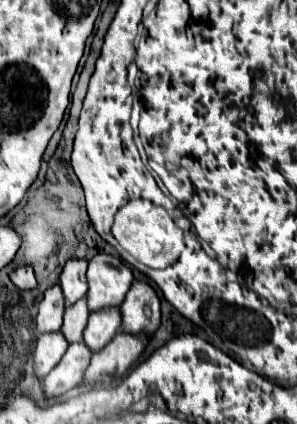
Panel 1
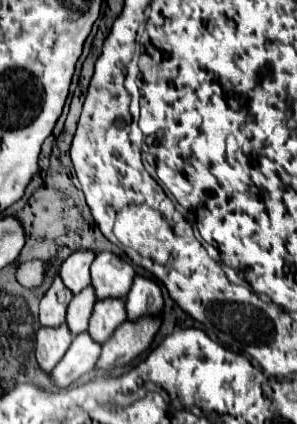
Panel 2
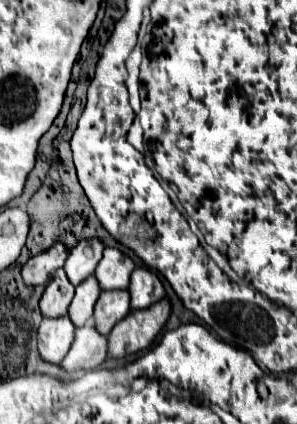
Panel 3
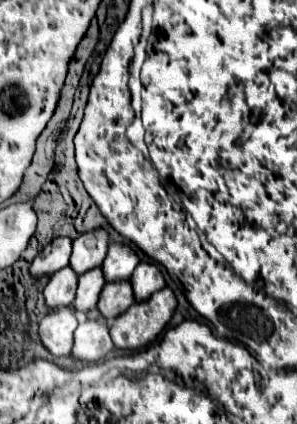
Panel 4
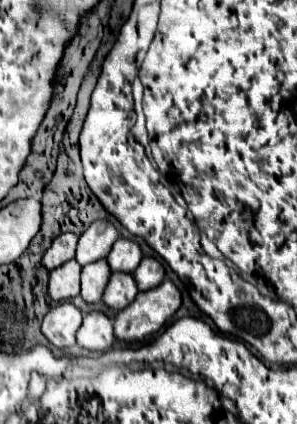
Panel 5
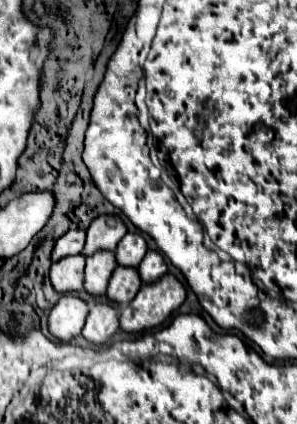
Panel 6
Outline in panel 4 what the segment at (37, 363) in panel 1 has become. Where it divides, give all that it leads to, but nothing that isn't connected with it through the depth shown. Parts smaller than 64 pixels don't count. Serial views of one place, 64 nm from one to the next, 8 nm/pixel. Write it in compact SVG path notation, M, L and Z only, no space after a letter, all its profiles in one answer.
M58 308L48 312L40 322L40 338L44 346L54 356L64 356L72 350L74 330L78 326L78 318L70 308Z

